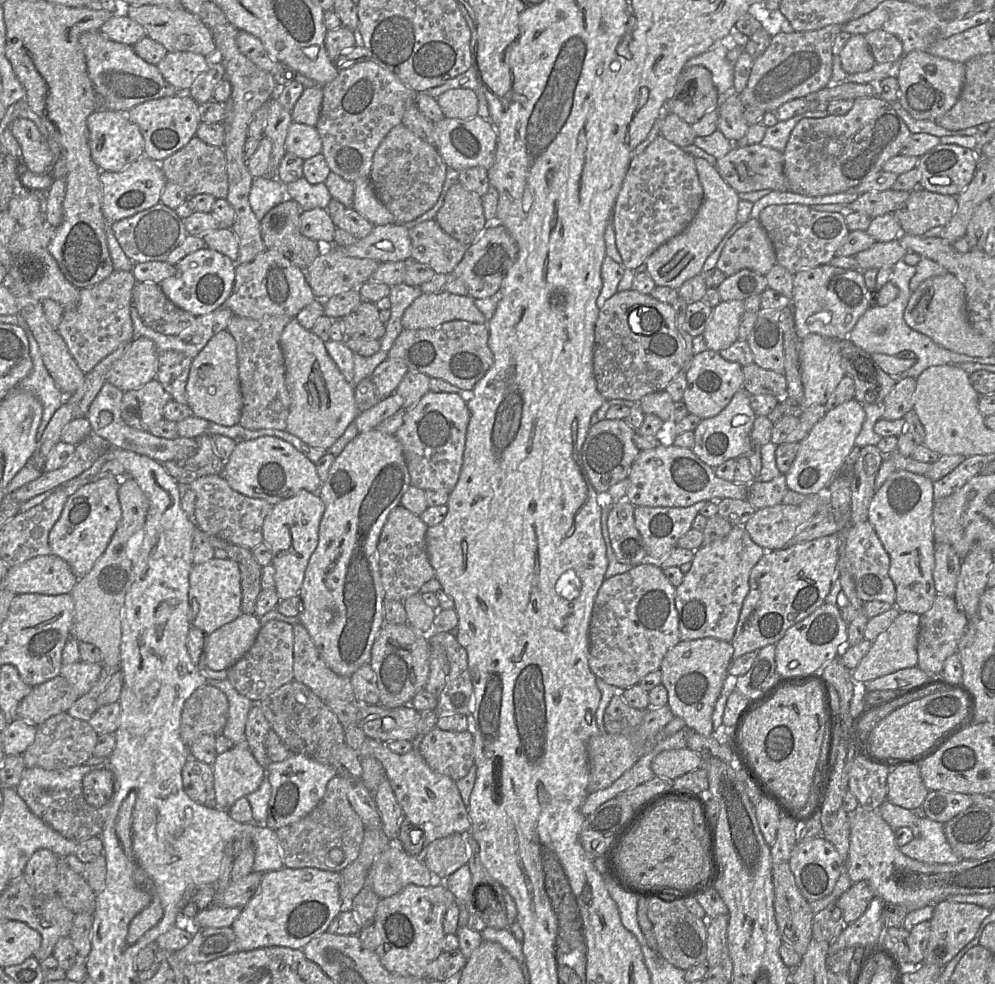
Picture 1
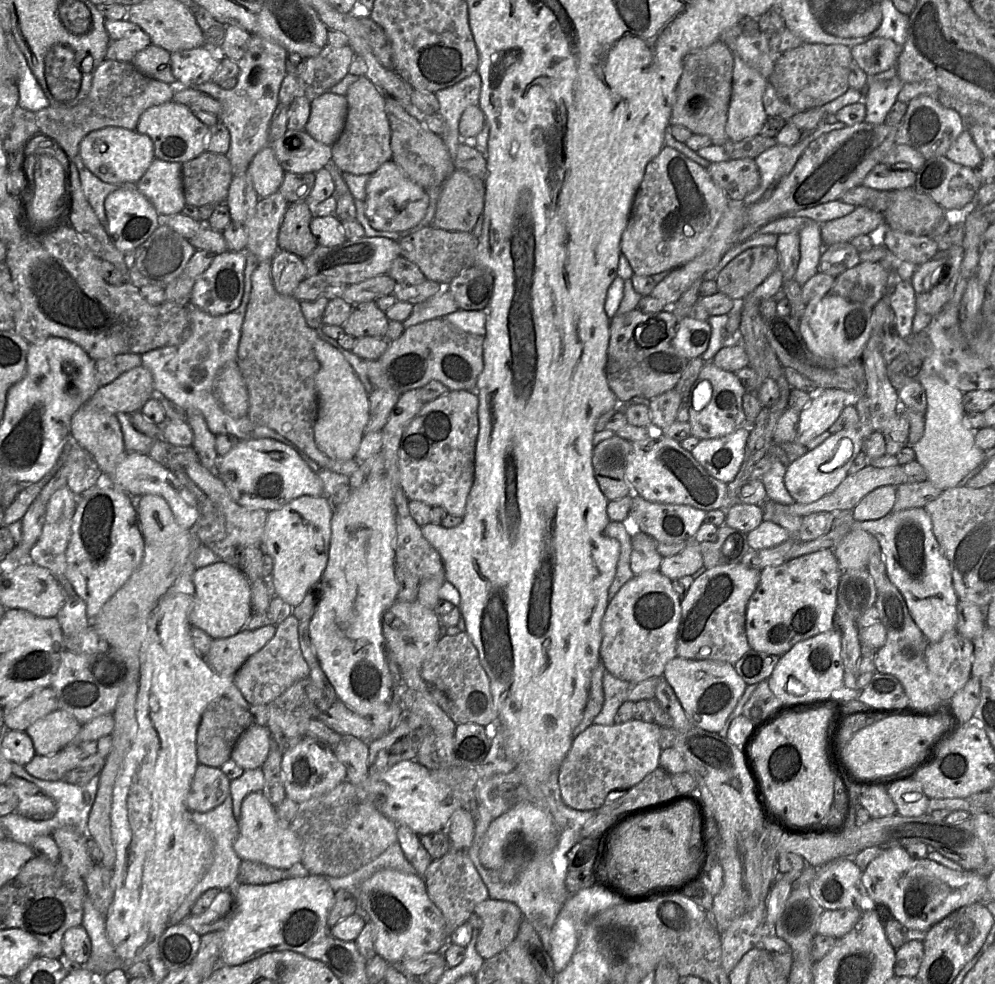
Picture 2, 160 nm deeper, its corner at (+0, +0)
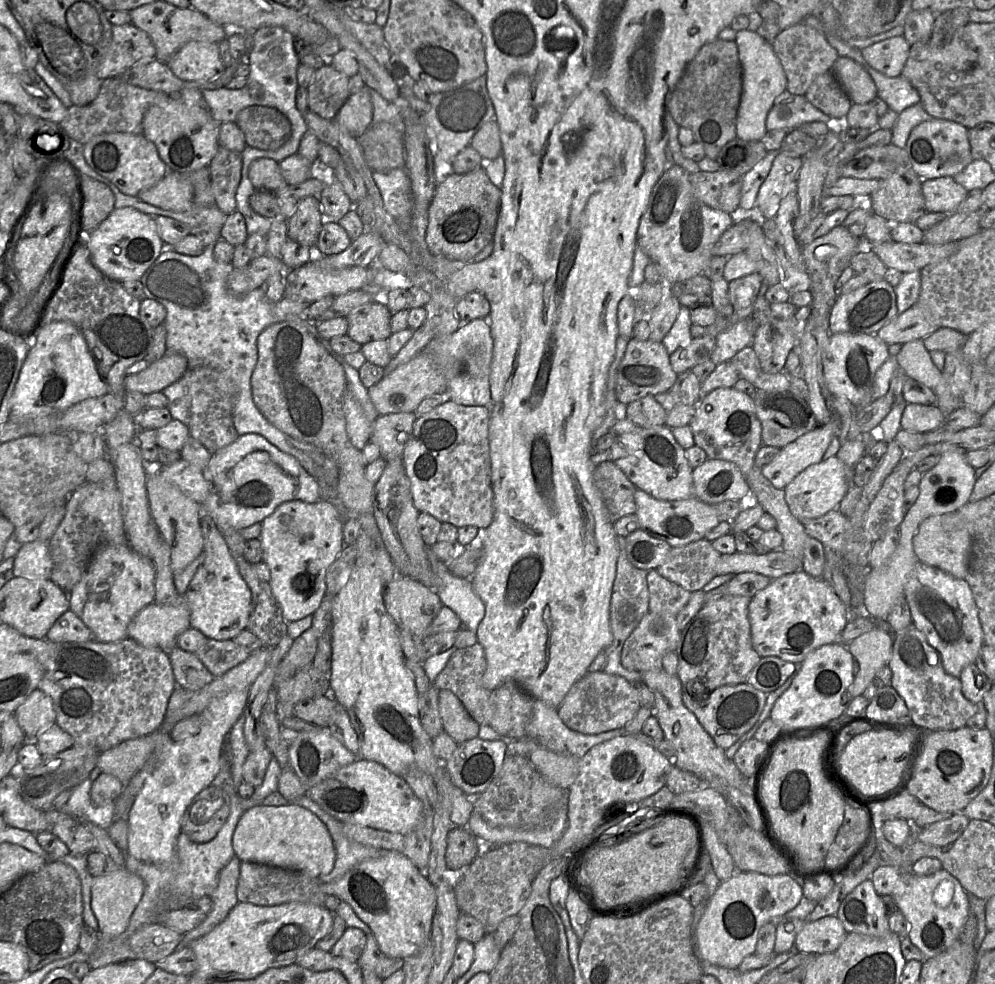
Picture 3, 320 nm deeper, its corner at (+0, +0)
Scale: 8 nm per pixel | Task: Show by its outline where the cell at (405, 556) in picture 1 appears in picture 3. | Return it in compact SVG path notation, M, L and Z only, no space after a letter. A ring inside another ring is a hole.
M415 412L392 413L375 419L370 441L379 447L386 461L395 458L403 460L404 449L416 419Z

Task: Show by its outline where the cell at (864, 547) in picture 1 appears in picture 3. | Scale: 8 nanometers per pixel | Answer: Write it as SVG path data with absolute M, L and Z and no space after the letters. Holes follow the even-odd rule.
M913 623L897 633L890 627L890 633L893 640L892 655L888 662L892 671L891 686L905 701L918 732L950 731L967 726L968 719L977 712L978 706L965 698L959 678L945 672L939 652L928 643L926 636Z

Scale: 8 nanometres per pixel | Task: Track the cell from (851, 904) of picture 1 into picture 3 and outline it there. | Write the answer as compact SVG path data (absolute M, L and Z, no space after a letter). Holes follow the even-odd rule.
M827 915L806 921L795 938L797 952L822 955L835 951L844 941L847 932L836 915Z

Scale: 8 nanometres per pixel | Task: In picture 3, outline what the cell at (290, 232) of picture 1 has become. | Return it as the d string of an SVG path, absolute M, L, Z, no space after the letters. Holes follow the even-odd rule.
M308 196L302 199L287 221L288 239L315 247L325 222L319 197Z

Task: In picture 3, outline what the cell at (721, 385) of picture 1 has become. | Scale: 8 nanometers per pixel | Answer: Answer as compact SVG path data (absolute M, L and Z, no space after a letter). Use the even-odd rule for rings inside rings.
M734 387L717 388L699 399L695 410L689 424L695 445L702 448L710 459L736 464L746 479L755 464L757 452L763 446L762 425L756 416L753 400Z

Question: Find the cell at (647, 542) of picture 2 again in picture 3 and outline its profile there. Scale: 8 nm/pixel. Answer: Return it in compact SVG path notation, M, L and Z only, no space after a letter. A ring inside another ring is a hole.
M657 569L646 571L649 611L677 615L688 603L691 592L661 576Z

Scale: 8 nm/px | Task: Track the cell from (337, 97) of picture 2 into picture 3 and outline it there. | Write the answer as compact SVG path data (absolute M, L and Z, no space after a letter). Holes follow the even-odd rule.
M364 82L361 91L349 96L335 120L353 137L359 138L372 124L373 115L371 96Z

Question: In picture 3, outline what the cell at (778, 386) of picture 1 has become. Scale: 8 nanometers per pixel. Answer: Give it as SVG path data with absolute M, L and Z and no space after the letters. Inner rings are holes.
M739 378L733 387L747 394L753 400L756 416L762 425L763 445L775 446L782 449L798 437L812 431L818 426L809 403L790 390L776 392L758 390L743 378Z

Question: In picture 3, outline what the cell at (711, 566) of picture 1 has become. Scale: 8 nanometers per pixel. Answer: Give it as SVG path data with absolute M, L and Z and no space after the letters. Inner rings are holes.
M733 595L707 600L680 632L676 648L679 660L677 675L683 689L696 702L707 700L718 687L747 682L749 673L761 659L751 640L748 617L750 601L748 597Z

